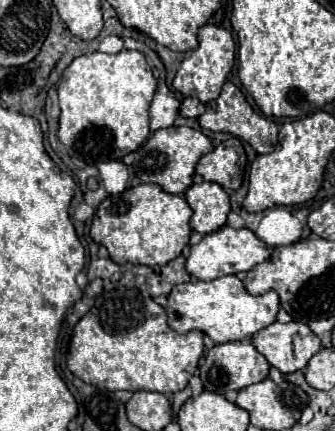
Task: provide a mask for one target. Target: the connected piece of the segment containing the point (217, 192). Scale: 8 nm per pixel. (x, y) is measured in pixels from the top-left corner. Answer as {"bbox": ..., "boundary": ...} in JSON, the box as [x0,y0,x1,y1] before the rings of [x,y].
{"bbox":[185,181,231,235],"boundary":[[[209,181],[193,183],[187,189],[185,199],[189,207],[193,209],[191,227],[197,233],[207,235],[225,225],[229,209],[231,209],[229,195],[217,183],[209,183]]]}

